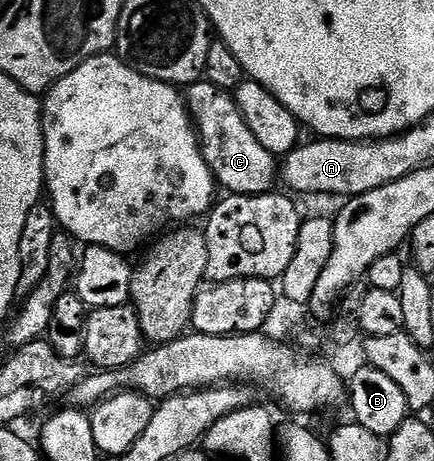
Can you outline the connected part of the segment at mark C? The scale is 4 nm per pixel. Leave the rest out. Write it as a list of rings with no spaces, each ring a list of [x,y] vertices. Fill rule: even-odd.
[[[200,81],[186,88],[185,98],[195,129],[199,132],[199,148],[213,173],[216,184],[222,190],[224,187],[224,192],[232,195],[272,194],[276,190],[275,182],[278,184],[281,179],[280,160],[273,153],[269,153],[269,149],[264,149],[258,143],[257,137],[253,137],[253,129],[249,129],[249,125],[245,125],[245,117],[241,117],[241,113],[237,109],[234,94],[223,91],[212,83]]]

